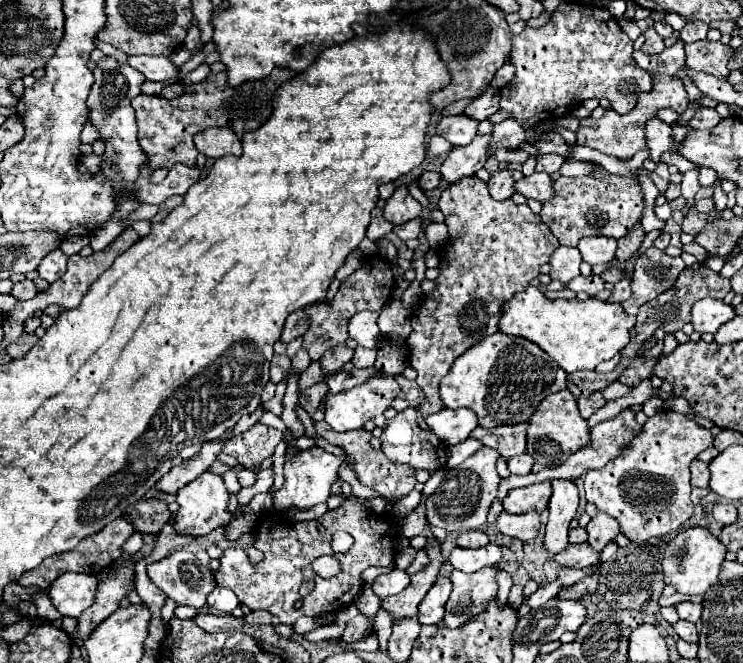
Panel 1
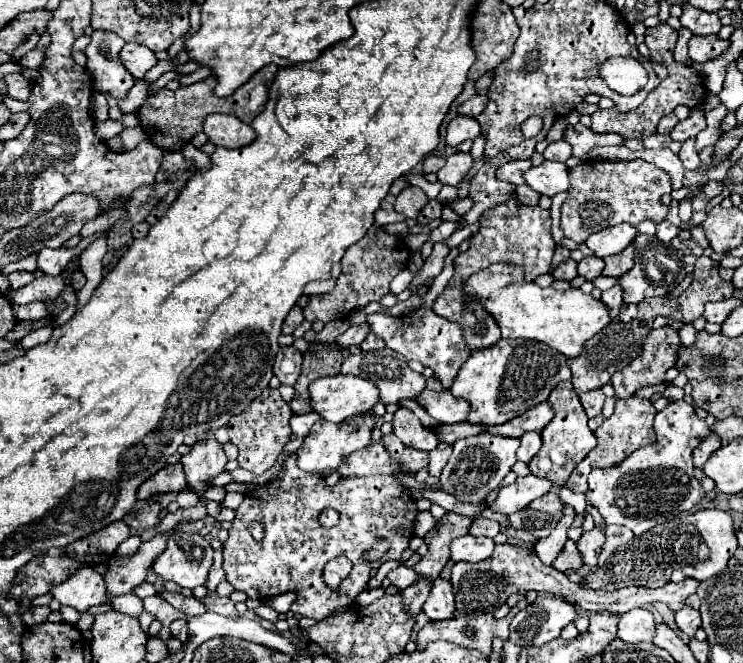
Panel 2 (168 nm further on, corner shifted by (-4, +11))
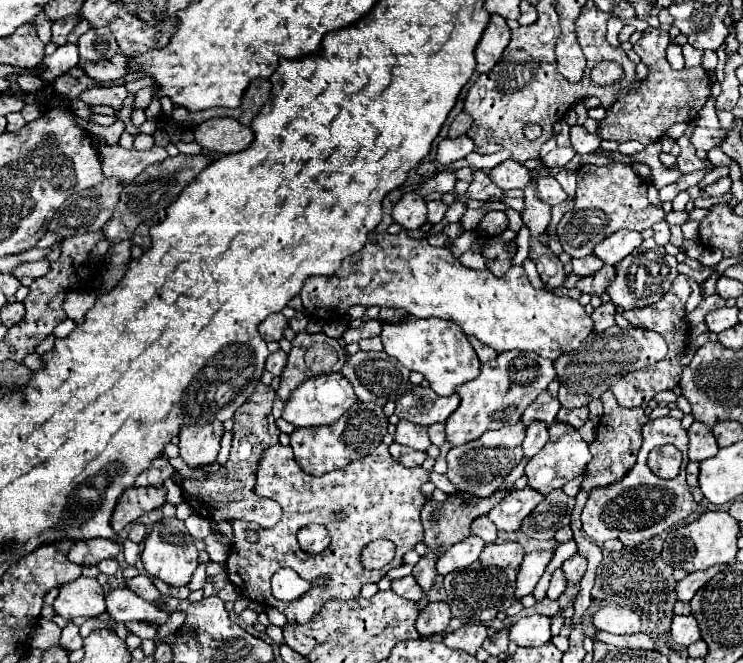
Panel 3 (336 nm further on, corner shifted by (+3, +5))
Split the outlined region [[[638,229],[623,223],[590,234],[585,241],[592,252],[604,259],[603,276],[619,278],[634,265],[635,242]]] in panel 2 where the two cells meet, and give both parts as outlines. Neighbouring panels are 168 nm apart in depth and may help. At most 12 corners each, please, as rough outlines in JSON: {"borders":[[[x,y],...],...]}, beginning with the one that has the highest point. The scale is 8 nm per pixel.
{"borders":[[[623,223],[590,234],[585,244],[604,259],[625,250],[637,235]],[[635,242],[604,258],[603,276],[619,278],[634,265]]]}

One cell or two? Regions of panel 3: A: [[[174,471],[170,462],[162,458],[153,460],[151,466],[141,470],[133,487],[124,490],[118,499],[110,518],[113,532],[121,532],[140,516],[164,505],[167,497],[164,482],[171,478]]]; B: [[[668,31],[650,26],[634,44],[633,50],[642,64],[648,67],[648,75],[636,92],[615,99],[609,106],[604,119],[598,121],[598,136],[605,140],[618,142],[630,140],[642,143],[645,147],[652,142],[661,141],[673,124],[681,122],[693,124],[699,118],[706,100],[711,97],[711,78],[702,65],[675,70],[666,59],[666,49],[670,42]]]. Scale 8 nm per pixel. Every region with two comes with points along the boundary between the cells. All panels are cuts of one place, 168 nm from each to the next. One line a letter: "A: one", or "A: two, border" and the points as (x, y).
A: two, border (133, 487), (152, 486), (164, 489)
B: one

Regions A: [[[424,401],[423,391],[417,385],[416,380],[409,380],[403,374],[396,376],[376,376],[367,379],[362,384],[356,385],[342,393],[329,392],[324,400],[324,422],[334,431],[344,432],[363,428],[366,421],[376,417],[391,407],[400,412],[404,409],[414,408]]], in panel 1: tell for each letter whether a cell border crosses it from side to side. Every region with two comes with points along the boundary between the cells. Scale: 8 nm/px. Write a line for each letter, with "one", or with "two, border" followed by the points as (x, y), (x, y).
A: two, border (394, 376), (393, 378), (398, 385), (398, 394), (390, 403), (392, 406)

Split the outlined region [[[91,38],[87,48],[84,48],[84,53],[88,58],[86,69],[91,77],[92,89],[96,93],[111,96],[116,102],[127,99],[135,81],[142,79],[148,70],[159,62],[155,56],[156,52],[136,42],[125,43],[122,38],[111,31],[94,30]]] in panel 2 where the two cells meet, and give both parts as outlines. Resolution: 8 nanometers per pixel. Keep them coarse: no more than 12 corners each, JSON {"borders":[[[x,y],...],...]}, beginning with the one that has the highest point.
{"borders":[[[94,30],[84,53],[93,91],[127,99],[136,79],[125,41]],[[136,42],[125,43],[120,61],[136,80],[159,62]]]}

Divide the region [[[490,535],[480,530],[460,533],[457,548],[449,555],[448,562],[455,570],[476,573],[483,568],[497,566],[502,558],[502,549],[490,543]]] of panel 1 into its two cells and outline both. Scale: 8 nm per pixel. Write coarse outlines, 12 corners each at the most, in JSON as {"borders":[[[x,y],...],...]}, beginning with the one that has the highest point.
{"borders":[[[480,530],[462,532],[457,546],[473,549],[485,547],[491,541]],[[457,547],[448,562],[455,570],[476,573],[497,566],[502,549]]]}

